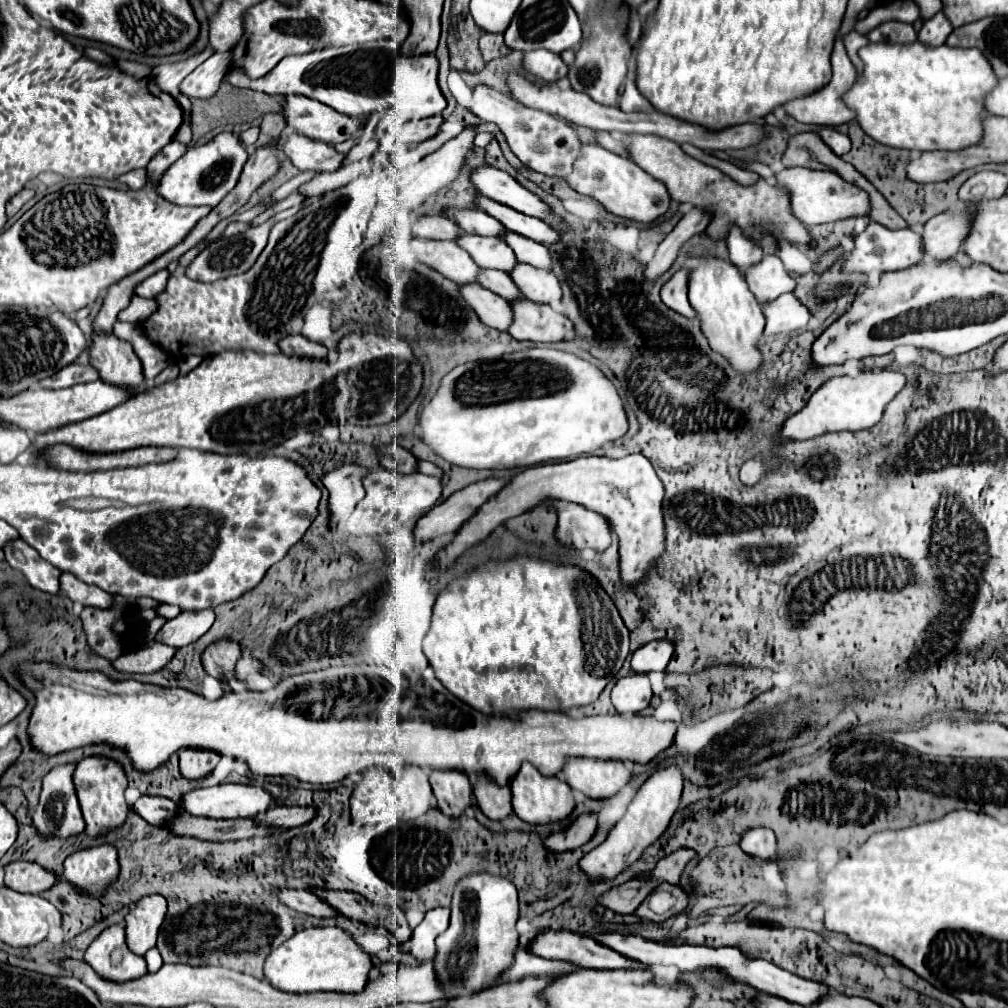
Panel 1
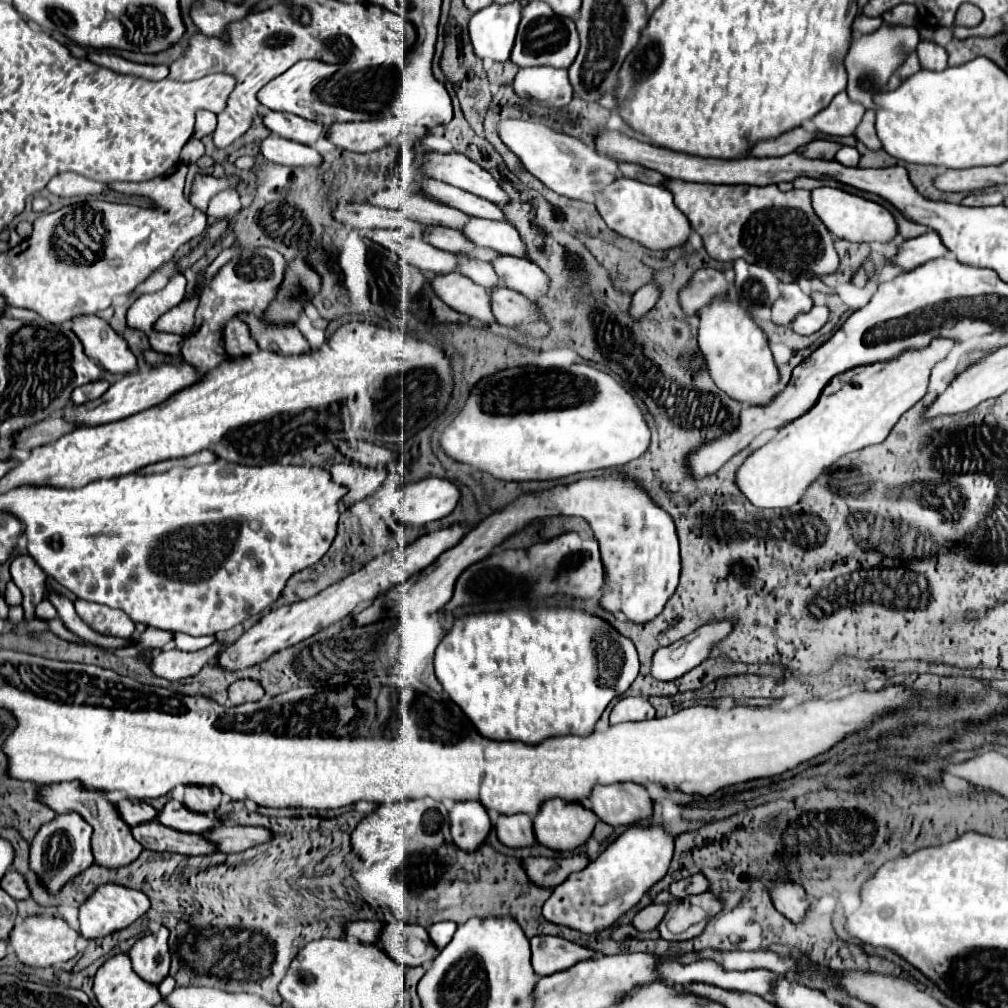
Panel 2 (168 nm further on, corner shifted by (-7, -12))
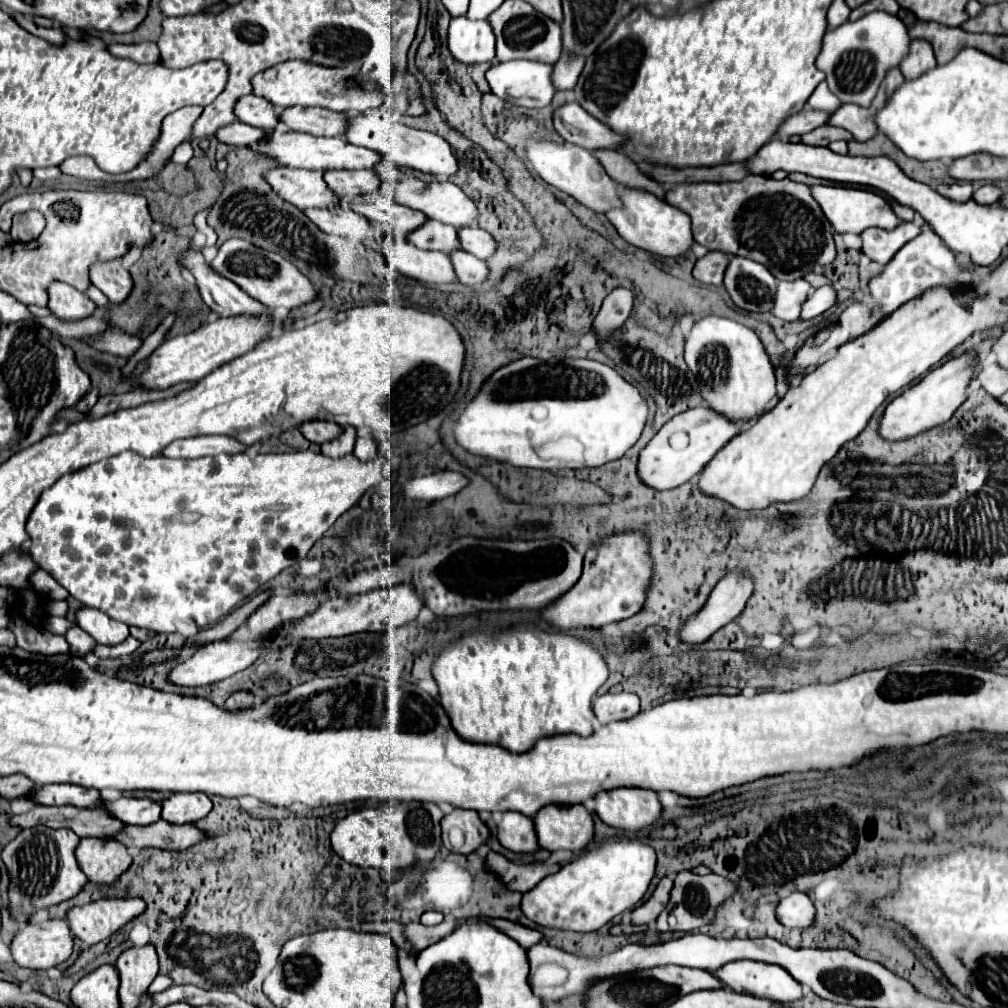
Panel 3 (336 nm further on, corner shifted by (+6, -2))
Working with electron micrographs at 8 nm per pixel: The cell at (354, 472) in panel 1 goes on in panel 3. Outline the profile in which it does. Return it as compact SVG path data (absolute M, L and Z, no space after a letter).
M343 426L343 432L331 440L331 442L325 442L321 444L321 452L329 458L341 458L349 452L353 452L353 446L355 446L355 428L353 426Z

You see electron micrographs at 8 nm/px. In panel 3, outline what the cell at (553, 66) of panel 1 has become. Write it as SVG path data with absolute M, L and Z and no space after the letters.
M511 60L511 62L493 64L485 72L485 78L487 78L491 92L499 96L501 100L515 104L515 106L523 106L523 108L543 108L551 104L551 98L555 94L555 88L551 84L551 70L553 66L549 64L541 64L533 60Z

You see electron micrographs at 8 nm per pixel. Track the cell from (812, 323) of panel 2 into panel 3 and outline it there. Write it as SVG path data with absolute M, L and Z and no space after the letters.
M825 284L825 286L813 290L809 300L803 304L801 318L811 320L811 318L823 314L825 310L829 310L835 304L835 300L837 300L837 290L833 288L833 284Z

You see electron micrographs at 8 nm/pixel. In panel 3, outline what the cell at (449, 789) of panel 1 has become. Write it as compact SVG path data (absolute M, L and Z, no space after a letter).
M455 808L441 822L443 828L443 844L449 852L455 854L471 854L481 844L485 844L491 836L489 828L481 822L475 810Z

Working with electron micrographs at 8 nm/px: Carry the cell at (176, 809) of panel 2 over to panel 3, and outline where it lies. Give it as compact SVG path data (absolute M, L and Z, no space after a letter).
M117 798L103 800L101 808L123 824L151 824L161 818L161 806L147 798Z

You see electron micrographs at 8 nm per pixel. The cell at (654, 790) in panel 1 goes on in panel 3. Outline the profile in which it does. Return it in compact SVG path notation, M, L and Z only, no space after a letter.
M611 840L589 850L581 858L565 864L559 872L541 880L539 886L523 894L523 914L545 928L593 932L617 914L637 906L655 874L655 850L639 840Z

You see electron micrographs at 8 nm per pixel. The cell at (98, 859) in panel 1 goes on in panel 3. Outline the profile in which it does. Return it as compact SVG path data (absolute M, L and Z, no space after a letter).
M127 898L127 900L97 900L93 904L69 910L67 922L71 932L93 946L117 930L121 930L127 922L137 918L145 912L145 902L141 898Z

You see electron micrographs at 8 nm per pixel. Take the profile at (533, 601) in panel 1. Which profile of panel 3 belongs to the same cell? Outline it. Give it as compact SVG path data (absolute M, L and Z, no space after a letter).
M521 626L521 628L515 628L515 630L507 630L507 632L501 632L497 638L493 632L475 632L475 634L469 634L465 638L459 638L457 642L451 642L447 644L435 658L435 666L433 666L433 678L435 682L439 684L439 690L441 690L441 706L445 708L445 712L449 714L449 720L451 720L451 726L457 734L461 734L461 738L469 740L469 742L477 742L477 744L497 744L509 752L515 752L515 754L521 754L521 752L529 752L537 740L541 738L547 738L547 736L557 736L557 734L577 734L577 736L589 736L593 732L593 710L591 710L591 698L595 696L595 692L599 690L599 686L607 680L609 676L609 670L607 670L607 664L603 662L601 654L587 642L579 640L579 638L573 638L573 636L567 636L567 634L559 634L559 632L541 632L539 628L535 626Z

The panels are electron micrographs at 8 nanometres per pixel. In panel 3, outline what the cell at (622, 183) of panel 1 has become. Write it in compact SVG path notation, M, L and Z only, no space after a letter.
M619 186L619 196L621 196L625 208L609 210L607 218L629 244L633 244L641 250L647 250L651 254L663 256L663 258L677 258L691 248L691 244L693 244L691 218L685 212L681 212L675 206L669 206L667 202L663 202L643 190L631 190L631 188Z

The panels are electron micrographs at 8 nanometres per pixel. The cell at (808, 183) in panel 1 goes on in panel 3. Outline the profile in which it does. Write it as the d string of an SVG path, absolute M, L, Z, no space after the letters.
M813 186L811 188L813 198L821 204L827 220L835 226L837 232L851 232L851 234L861 234L861 230L869 228L869 226L877 226L877 228L885 228L885 230L893 230L895 226L901 224L901 220L895 216L893 208L889 206L889 202L869 190L861 190L861 188L847 188L847 186Z

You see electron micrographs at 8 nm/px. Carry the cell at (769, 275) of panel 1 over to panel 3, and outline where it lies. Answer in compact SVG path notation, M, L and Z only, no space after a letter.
M795 280L795 282L779 282L777 296L775 296L775 308L773 314L781 320L799 320L801 308L805 298L811 294L811 284L807 280Z

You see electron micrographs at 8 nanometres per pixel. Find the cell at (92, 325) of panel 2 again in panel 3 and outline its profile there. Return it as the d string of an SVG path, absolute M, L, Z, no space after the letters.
M53 282L49 286L49 310L63 320L85 318L87 314L93 314L95 308L93 300L69 284Z

